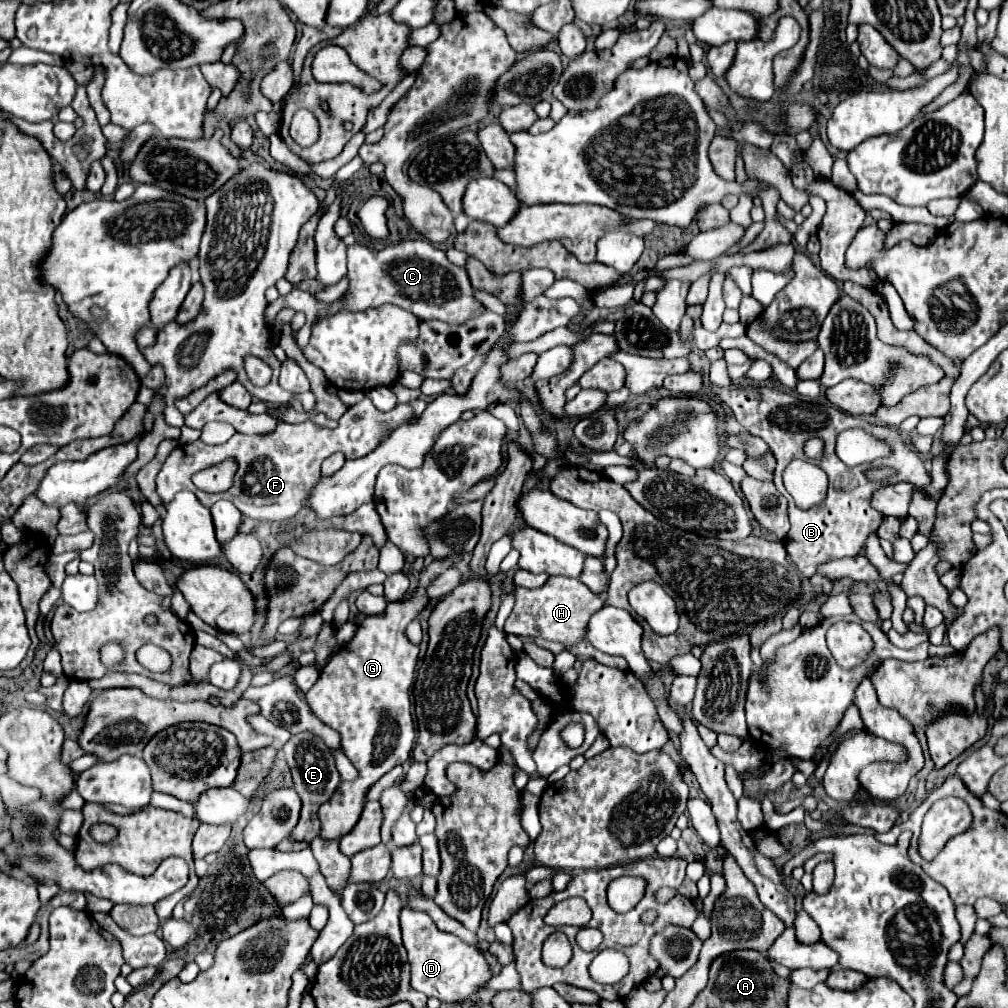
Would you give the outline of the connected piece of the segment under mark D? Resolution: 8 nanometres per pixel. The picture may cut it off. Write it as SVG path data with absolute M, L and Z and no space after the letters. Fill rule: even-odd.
M403 907L401 931L411 965L411 987L415 991L425 993L427 997L437 997L441 1003L461 1003L469 999L471 993L485 989L485 985L491 981L493 971L483 953L477 947L463 943L455 935L439 931L425 911L411 911L409 907Z

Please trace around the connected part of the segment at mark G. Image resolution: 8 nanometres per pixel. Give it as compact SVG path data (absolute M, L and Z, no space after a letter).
M447 559L429 563L421 573L419 591L413 597L401 603L393 603L393 607L387 607L385 615L365 617L355 637L339 653L331 655L317 683L305 693L311 711L341 735L341 747L359 771L355 781L339 783L333 797L319 807L319 837L323 841L339 841L355 827L367 803L367 791L371 785L377 783L395 765L405 763L409 751L413 749L415 725L411 717L409 689L415 677L419 647L405 639L405 627L427 605L423 589L449 567L451 563Z

